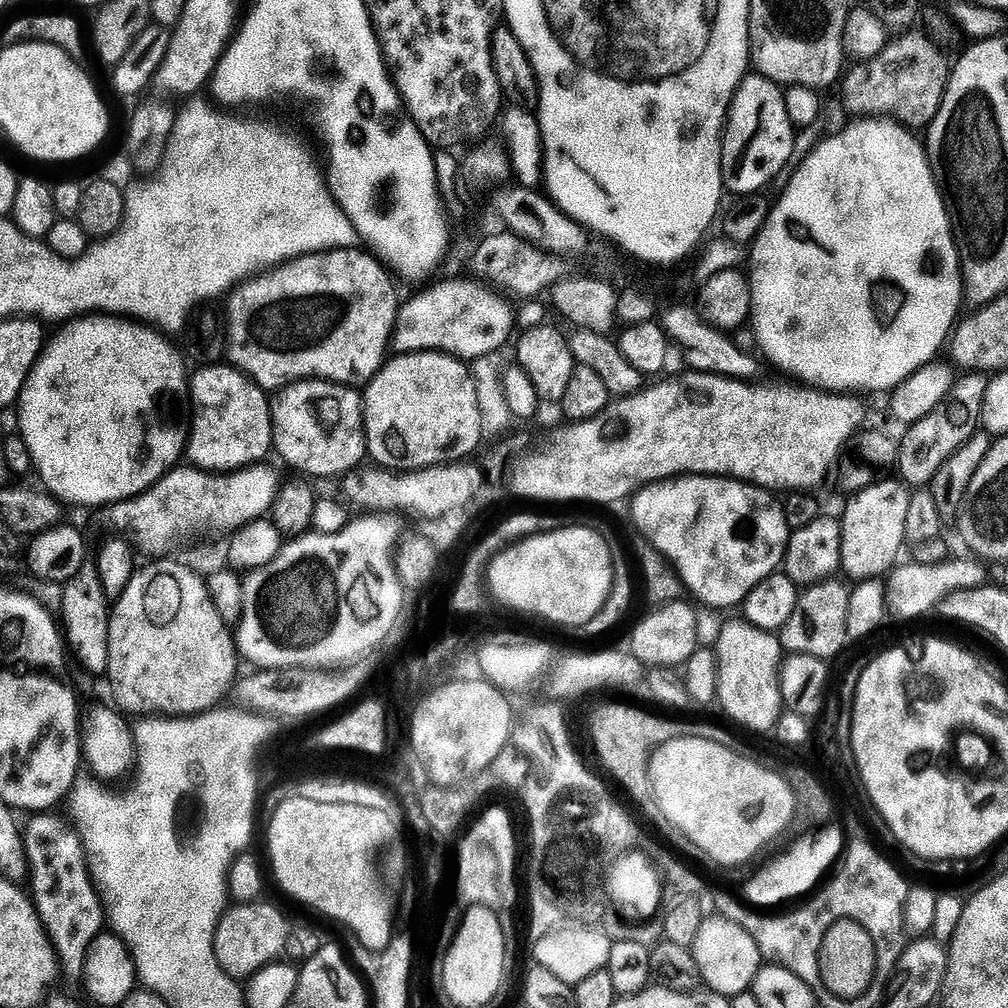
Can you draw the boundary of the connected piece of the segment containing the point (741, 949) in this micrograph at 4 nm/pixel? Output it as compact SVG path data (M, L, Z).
M712 914L704 919L702 930L698 930L698 938L691 949L701 981L719 996L731 998L749 991L762 967L762 957L754 938L750 938L750 934L742 930L742 926L719 914Z

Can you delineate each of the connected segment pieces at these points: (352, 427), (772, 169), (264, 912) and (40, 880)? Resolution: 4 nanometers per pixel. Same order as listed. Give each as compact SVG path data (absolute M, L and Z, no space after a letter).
M301 380L281 388L271 401L272 446L292 468L305 477L343 478L359 469L368 456L368 435L364 433L364 406L359 391L327 380Z
M759 74L745 76L728 110L720 146L725 189L736 192L732 194L737 197L763 193L764 187L791 162L796 135L790 114L786 114L784 88Z
M237 903L225 911L216 927L212 947L216 952L216 960L220 964L220 969L237 982L247 981L267 964L306 961L322 946L322 940L314 933L307 932L304 928L296 929L274 905L264 903Z
M36 814L23 829L24 855L28 860L32 892L30 899L56 950L59 967L68 976L83 977L90 942L100 935L106 924L102 893L93 877L90 857L84 850L80 834L67 819L56 814Z

